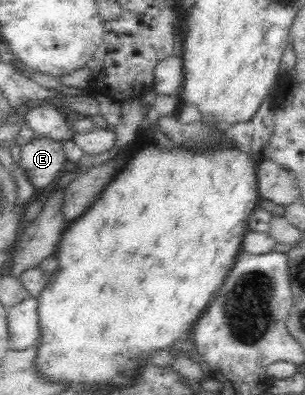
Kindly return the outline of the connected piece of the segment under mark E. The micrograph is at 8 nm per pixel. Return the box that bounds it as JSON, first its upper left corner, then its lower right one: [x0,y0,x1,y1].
[17,136,66,191]

